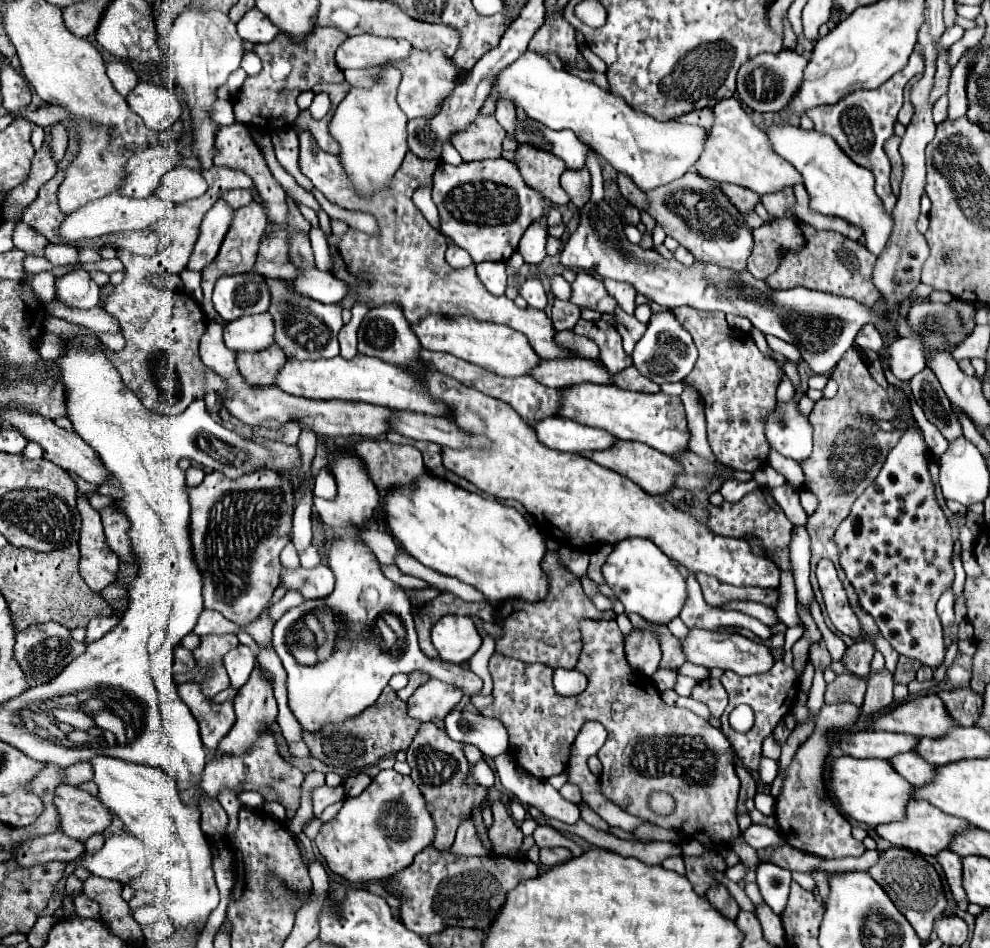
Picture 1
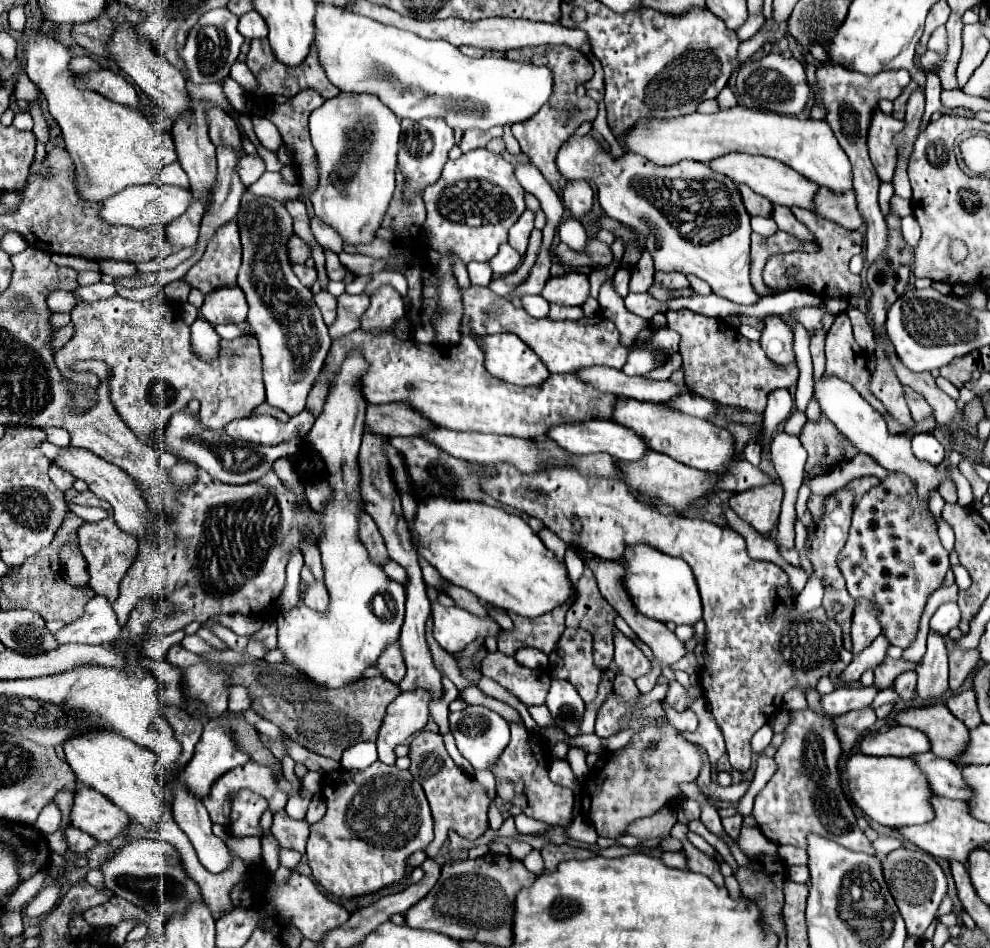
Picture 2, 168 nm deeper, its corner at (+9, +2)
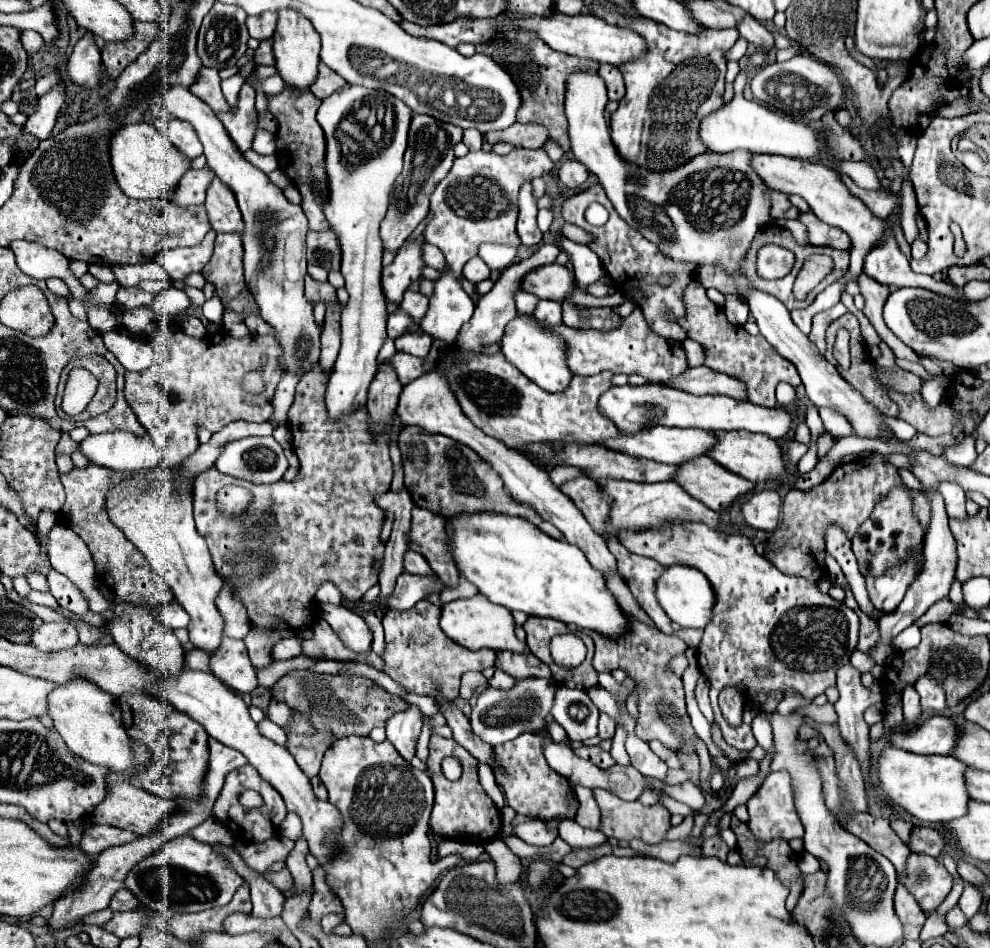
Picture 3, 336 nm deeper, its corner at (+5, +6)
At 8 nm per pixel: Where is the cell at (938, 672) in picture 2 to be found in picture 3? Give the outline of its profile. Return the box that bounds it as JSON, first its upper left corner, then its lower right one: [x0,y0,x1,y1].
[915,676,945,714]

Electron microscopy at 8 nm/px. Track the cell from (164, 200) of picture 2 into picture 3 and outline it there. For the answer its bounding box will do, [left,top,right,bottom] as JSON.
[175,166,215,206]

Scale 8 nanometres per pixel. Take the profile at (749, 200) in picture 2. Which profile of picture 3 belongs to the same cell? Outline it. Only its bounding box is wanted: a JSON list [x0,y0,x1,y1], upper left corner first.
[769,192,801,220]

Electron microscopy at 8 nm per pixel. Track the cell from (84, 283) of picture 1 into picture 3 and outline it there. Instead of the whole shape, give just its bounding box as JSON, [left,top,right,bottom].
[138,280,171,294]

